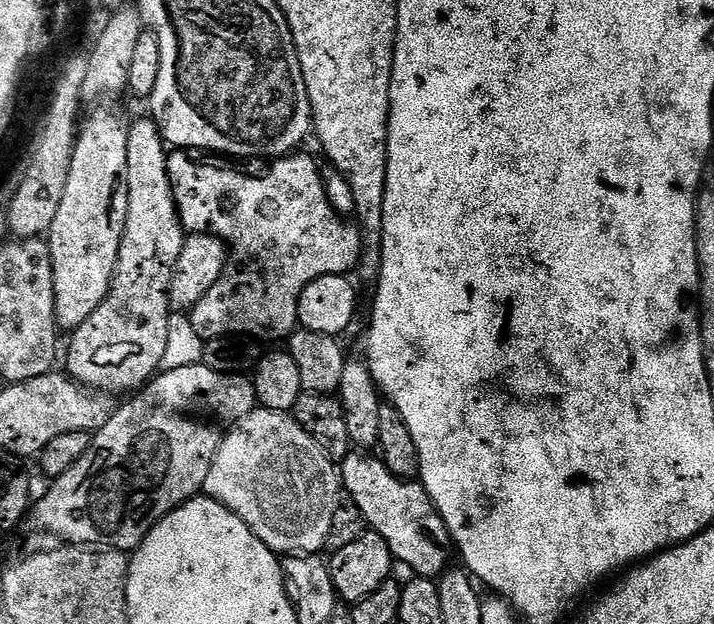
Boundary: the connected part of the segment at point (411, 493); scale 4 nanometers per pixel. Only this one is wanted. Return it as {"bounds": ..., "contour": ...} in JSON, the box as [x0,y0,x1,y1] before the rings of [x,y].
{"bounds":[342,450,451,579],"contour":[[[352,450],[342,462],[342,488],[352,495],[351,503],[359,510],[363,523],[381,536],[393,559],[408,566],[413,575],[437,579],[447,569],[448,552],[444,547],[451,545],[451,537],[422,484],[395,476],[384,467],[383,459]]]}

